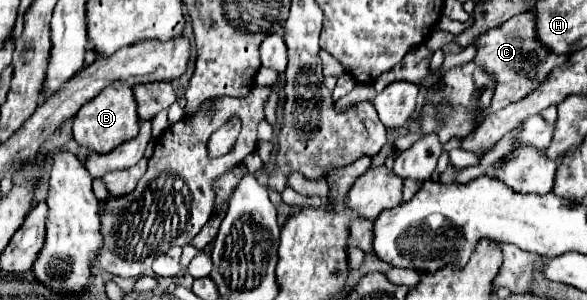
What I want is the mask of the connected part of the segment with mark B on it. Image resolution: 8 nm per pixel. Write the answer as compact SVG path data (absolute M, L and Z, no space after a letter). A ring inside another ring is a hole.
M110 83L110 87L106 87L100 95L96 95L92 101L82 105L82 109L74 117L76 143L98 153L116 149L128 139L134 139L138 131L140 131L140 119L136 111L136 99L132 87L126 87L126 83Z

